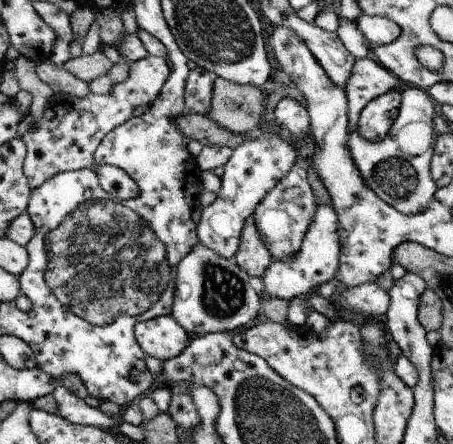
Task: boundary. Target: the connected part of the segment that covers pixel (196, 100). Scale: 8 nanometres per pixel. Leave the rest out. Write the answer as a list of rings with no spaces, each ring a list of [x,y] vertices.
[[[201,67],[190,70],[185,81],[185,109],[207,115],[212,105],[214,76]]]

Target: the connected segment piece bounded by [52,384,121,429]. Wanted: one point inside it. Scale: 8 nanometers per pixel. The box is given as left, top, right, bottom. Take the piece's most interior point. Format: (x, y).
(76, 411)

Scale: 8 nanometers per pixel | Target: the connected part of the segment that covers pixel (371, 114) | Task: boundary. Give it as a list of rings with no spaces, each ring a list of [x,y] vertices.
[[[392,89],[373,99],[361,111],[357,130],[362,138],[372,143],[385,140],[397,120],[402,94],[402,89]]]

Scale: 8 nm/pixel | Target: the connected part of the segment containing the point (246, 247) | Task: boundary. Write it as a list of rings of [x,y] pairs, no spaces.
[[[252,215],[245,222],[241,234],[241,250],[238,250],[234,258],[241,270],[248,271],[254,277],[261,277],[274,262]]]

